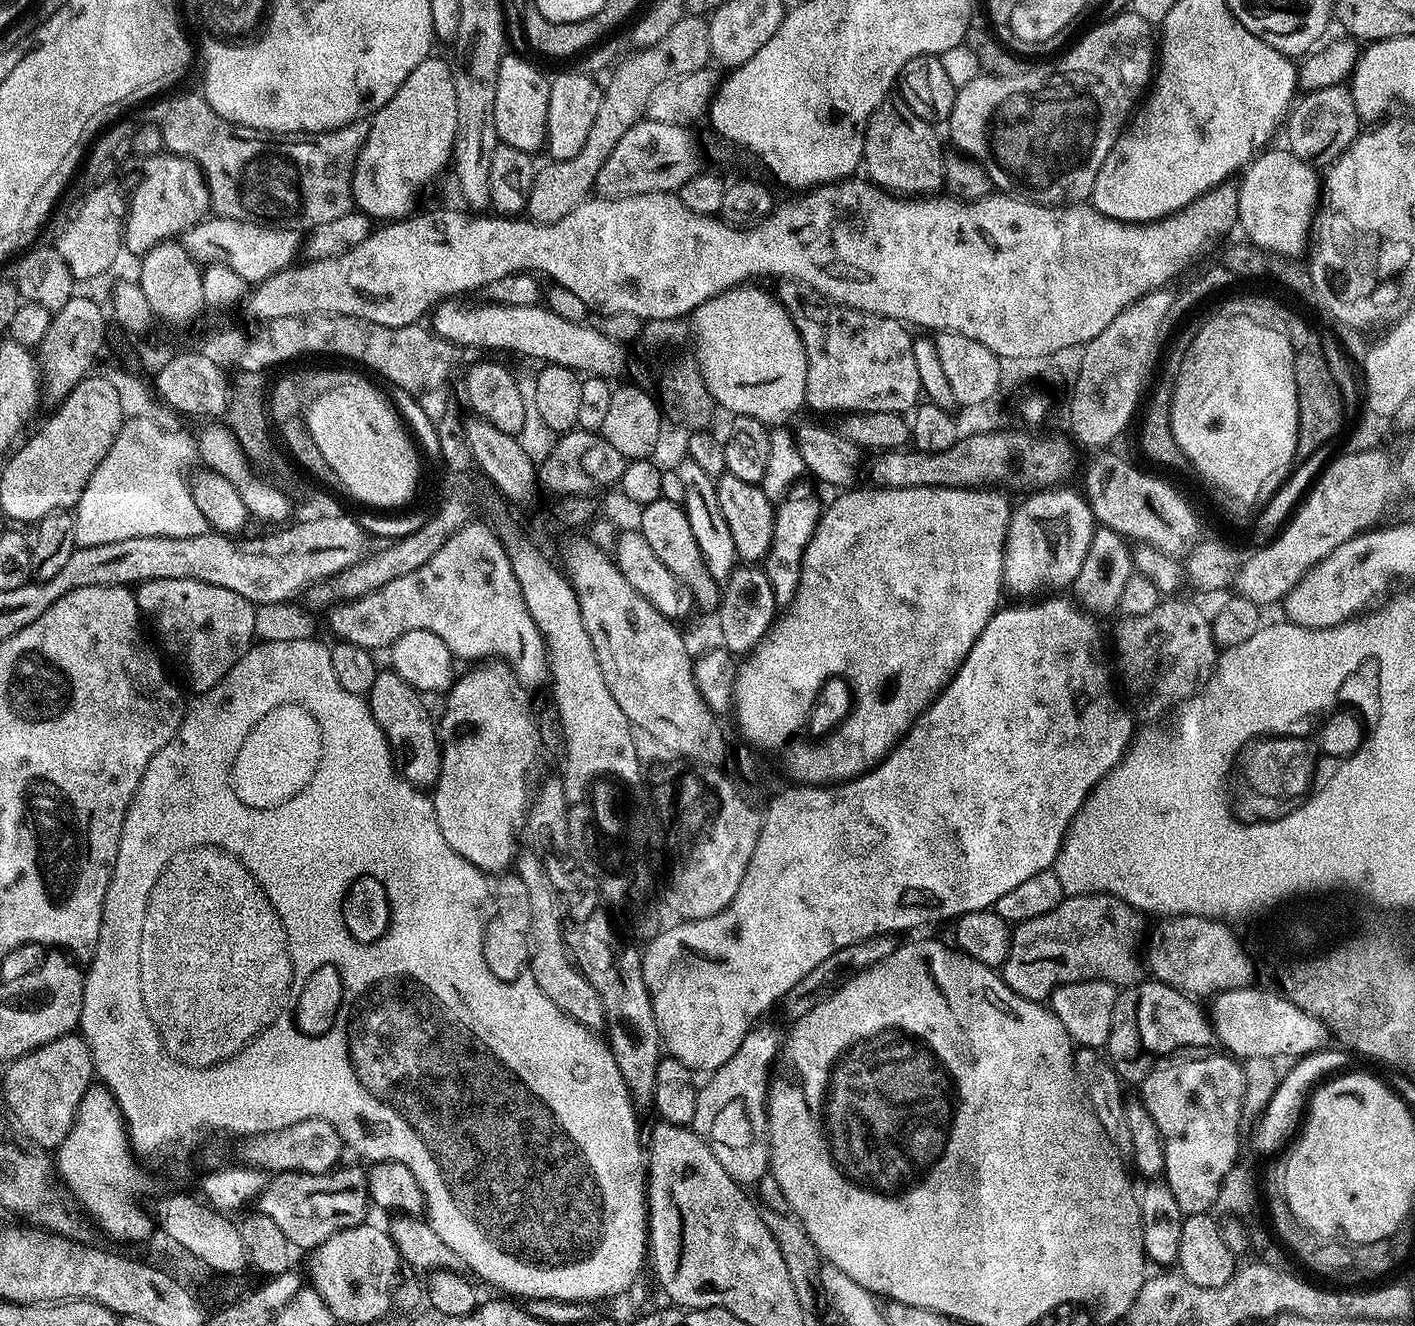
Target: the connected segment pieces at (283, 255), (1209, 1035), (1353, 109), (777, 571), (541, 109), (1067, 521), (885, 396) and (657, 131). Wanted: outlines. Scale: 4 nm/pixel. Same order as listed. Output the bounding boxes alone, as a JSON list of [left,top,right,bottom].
[[182,215,302,286],[1132,978,1217,1056],[1288,83,1361,162],[762,480,822,606],[494,55,551,154],[1002,486,1094,596],[804,288,922,414],[595,118,702,197]]

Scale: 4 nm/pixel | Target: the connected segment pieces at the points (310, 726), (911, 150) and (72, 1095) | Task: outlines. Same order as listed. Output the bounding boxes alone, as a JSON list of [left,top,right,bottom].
[[224,704,324,812],[863,98,945,193],[4,1034,94,1149]]

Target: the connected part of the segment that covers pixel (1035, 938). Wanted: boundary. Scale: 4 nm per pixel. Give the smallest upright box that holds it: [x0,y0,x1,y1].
[1002,892,1144,1002]

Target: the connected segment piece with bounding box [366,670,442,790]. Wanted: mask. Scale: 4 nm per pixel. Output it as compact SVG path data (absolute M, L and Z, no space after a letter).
M391 670L377 671L374 678L374 686L370 686L367 694L368 709L374 714L374 722L378 722L380 729L388 740L388 749L392 752L393 765L408 785L416 790L432 790L436 787L436 779L440 776L440 758L442 755L441 745L438 742L438 732L432 729L432 720L424 709L421 693L412 688L404 681L397 672Z

